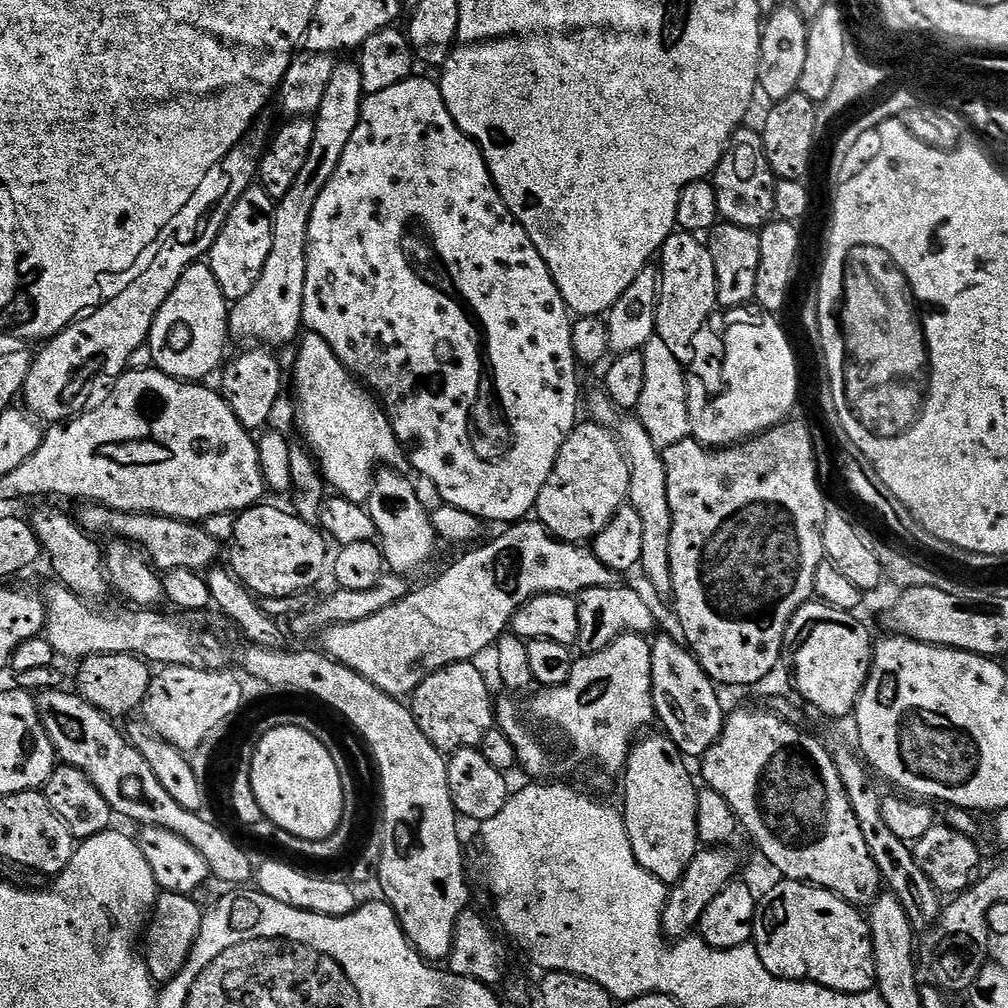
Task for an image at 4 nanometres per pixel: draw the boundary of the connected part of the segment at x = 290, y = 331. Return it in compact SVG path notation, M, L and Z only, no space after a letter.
M337 63L330 74L326 94L322 94L322 102L314 114L316 129L310 155L307 156L294 186L290 186L290 191L286 193L286 198L275 201L271 215L270 258L266 258L266 266L262 266L262 274L254 290L250 290L246 298L235 301L228 313L228 334L233 341L252 340L248 342L276 346L272 344L288 344L292 339L293 343L301 335L310 214L314 210L314 202L318 202L318 194L326 190L326 182L330 182L330 178L334 178L334 170L338 170L342 153L346 151L346 145L354 135L354 126L358 126L360 121L365 95L359 63Z

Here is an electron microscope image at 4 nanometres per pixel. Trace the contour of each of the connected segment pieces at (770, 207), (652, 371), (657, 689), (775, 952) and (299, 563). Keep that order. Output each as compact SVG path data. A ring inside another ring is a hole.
M748 127L737 128L736 133L728 139L710 183L716 190L717 210L721 221L759 230L772 223L776 216L774 190L777 179L766 158L763 135L757 129L755 132Z
M654 335L642 349L646 364L646 382L642 385L642 398L638 398L635 415L646 428L650 442L661 450L674 446L690 436L690 414L688 413L688 376L685 365L674 358L670 346L662 342L660 336Z
M664 636L652 644L652 701L663 731L685 758L702 758L718 742L724 729L726 708L720 705L717 685L702 670L691 651L679 639Z
M781 879L765 896L759 897L752 927L752 940L762 966L779 980L809 980L835 992L870 992L876 987L876 963L872 953L872 932L859 907L847 904L841 896L803 884Z
M261 502L236 516L234 538L230 542L231 571L257 597L308 592L323 578L324 572L326 576L330 564L326 537L316 524L307 524L301 516L268 503Z

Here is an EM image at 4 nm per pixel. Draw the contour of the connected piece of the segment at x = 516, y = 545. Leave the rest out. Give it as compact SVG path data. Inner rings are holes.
M535 518L513 522L503 531L501 536L494 537L489 544L481 543L476 546L481 548L473 547L468 550L473 552L458 557L437 580L422 585L417 592L416 589L409 591L394 606L386 606L386 610L374 614L374 618L335 624L333 628L324 629L323 651L339 664L345 664L350 670L378 686L378 690L397 698L408 698L430 673L451 664L475 661L479 652L484 652L487 648L489 651L509 631L514 614L535 596L562 594L576 598L591 588L617 587L617 573L602 566L591 547L557 540Z

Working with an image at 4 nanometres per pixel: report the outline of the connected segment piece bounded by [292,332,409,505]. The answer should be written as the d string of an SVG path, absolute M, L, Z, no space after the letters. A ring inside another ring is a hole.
M308 332L299 337L299 344L296 369L292 376L296 379L296 408L300 411L300 424L304 427L305 438L308 439L307 447L318 461L320 473L333 493L345 496L355 504L367 505L372 478L378 469L381 466L397 470L407 469L407 455L398 442L379 399L348 371L348 367L334 354L334 350L330 350L325 340L318 334Z

